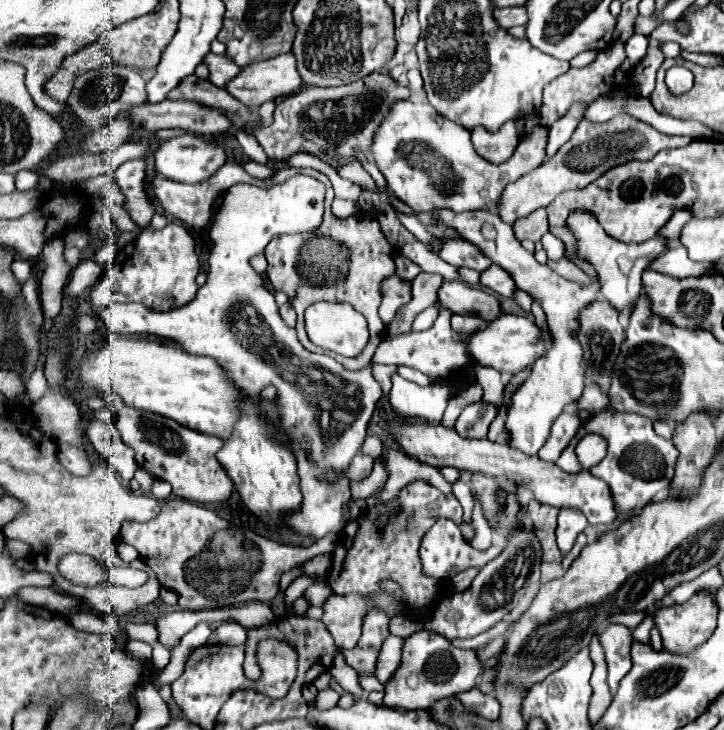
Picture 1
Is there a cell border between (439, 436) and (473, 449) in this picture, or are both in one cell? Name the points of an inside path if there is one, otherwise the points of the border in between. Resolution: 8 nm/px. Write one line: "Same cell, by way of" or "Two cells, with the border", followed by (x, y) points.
Same cell, by way of (456, 439)

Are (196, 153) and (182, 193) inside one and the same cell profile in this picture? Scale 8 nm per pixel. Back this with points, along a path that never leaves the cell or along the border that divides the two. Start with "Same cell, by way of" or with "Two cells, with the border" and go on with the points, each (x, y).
Two cells, with the border (167, 178), (169, 178), (170, 180), (174, 180), (174, 182), (181, 182), (184, 184), (199, 184), (200, 182), (204, 182), (204, 180), (208, 180)

